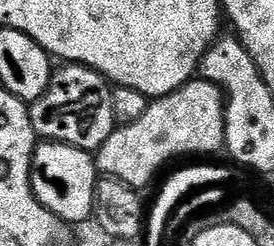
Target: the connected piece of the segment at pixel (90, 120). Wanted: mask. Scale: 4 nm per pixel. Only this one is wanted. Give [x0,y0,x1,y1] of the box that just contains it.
[30,62,117,154]

